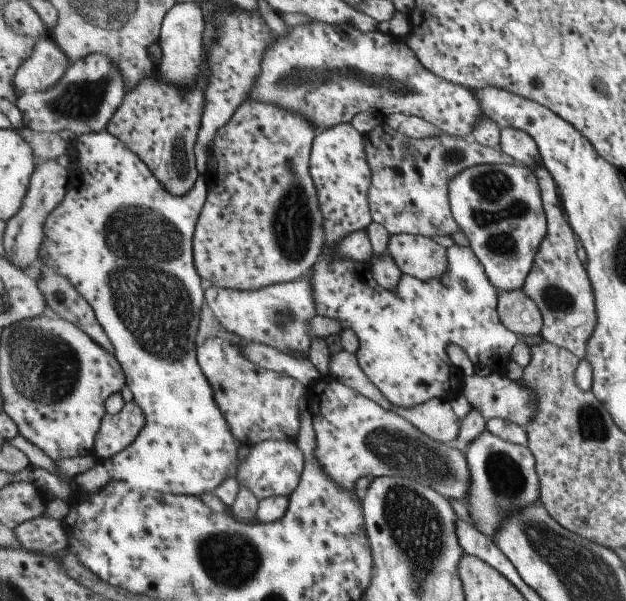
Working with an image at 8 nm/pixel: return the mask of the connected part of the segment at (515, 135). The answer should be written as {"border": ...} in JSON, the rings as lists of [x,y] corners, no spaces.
{"border":[[[503,128],[501,133],[502,151],[520,161],[531,170],[543,163],[542,153],[533,137],[522,129]]]}

